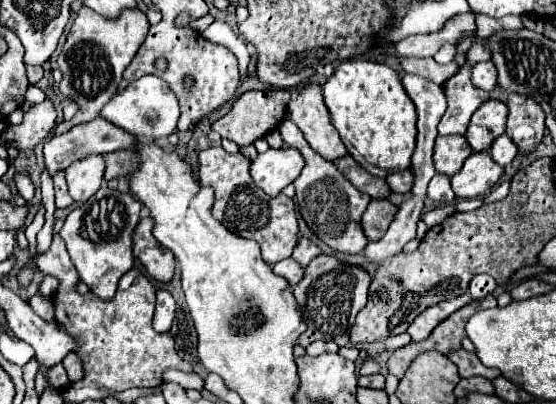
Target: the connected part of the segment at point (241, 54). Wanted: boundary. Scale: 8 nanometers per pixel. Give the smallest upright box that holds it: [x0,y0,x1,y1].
[203,20,249,83]

